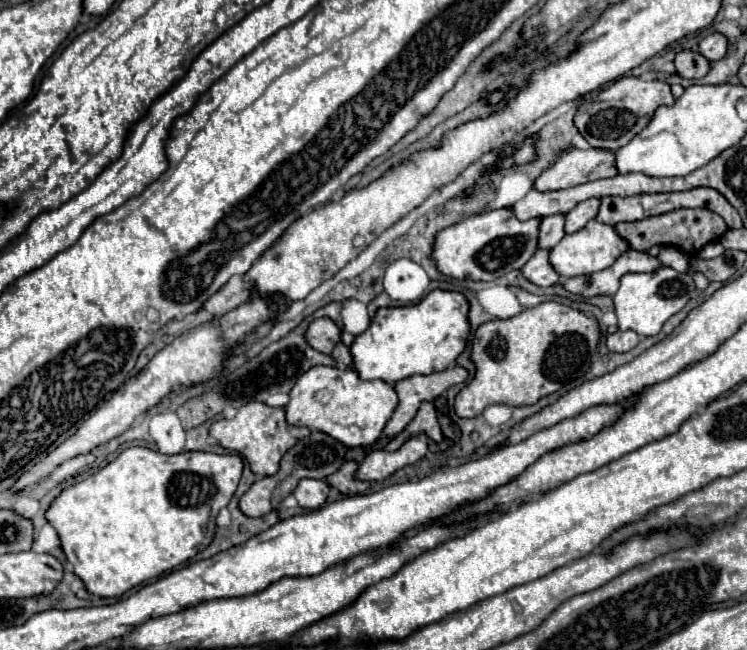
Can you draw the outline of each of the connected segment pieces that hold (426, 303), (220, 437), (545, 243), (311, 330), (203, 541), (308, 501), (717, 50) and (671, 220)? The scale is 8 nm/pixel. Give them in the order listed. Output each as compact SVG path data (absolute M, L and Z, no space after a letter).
M434 289L416 305L378 309L376 315L372 317L370 327L362 335L358 335L354 339L354 343L350 345L352 367L360 379L366 379L366 381L380 379L380 381L390 383L390 385L394 385L396 381L402 381L406 377L412 377L412 375L438 373L438 371L444 371L446 367L450 367L456 361L456 357L464 351L468 335L470 335L470 325L468 325L468 301L466 301L466 297L462 293Z
M250 401L250 403L246 403L244 407L238 409L238 415L234 419L214 421L212 427L210 427L210 435L224 449L240 453L250 463L250 469L252 469L254 475L270 477L270 475L274 475L278 471L280 457L290 447L294 447L294 443L298 443L300 439L310 435L310 429L288 425L286 419L284 419L284 409L274 409L274 407L268 407L268 405L260 403L260 401Z
M564 215L544 217L538 229L538 249L552 249L564 235Z
M322 317L322 319L316 319L308 325L308 331L306 331L306 343L310 347L314 347L316 351L320 353L326 353L330 355L332 347L340 341L340 327L330 321L328 317Z
M128 447L94 475L66 487L50 503L46 521L58 531L62 551L86 591L120 597L210 545L214 519L230 503L240 475L238 455L204 451L162 455L146 447Z
M302 479L302 481L298 483L298 487L294 489L292 495L296 497L296 501L298 501L298 505L300 505L302 509L314 511L314 509L318 509L318 507L324 505L324 501L326 501L326 497L328 497L328 491L330 491L330 487L328 487L326 481Z
M712 33L708 37L704 37L700 43L698 43L698 51L708 59L708 61L718 61L726 55L728 51L728 43L726 43L726 37L720 35L720 33Z
M676 209L634 223L618 223L614 225L614 229L636 251L648 251L652 245L672 245L686 255L696 255L706 243L718 241L728 231L724 219L708 209Z

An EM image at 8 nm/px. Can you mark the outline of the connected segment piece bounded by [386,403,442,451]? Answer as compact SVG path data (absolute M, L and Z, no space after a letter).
M422 403L416 417L406 425L406 429L402 433L398 433L394 439L390 439L390 443L386 445L386 451L396 451L400 445L404 445L404 441L408 441L410 437L418 435L418 433L426 433L432 441L442 441L442 431L436 419L436 409L432 403Z

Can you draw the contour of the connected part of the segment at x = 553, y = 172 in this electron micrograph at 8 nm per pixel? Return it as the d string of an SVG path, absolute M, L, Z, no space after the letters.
M570 149L562 153L552 167L542 171L532 187L536 191L558 191L614 175L616 167L614 155L610 151Z

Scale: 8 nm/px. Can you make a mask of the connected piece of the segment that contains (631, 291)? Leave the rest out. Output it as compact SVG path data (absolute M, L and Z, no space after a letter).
M662 267L654 273L628 273L620 279L620 289L614 295L614 311L618 317L620 331L636 331L638 335L656 335L660 333L662 325L684 309L690 301L694 281L688 273L678 273L670 267Z

